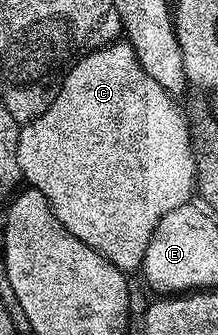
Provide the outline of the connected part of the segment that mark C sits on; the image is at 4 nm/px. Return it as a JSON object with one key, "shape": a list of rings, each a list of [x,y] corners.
{"shape":[[[114,41],[107,47],[98,47],[96,51],[88,52],[72,69],[68,75],[61,80],[55,101],[37,119],[32,119],[29,123],[21,127],[19,137],[19,169],[21,178],[28,186],[34,187],[51,205],[55,217],[71,232],[79,241],[83,241],[91,249],[95,249],[107,261],[111,261],[121,271],[132,273],[140,268],[145,261],[147,245],[153,236],[153,230],[159,225],[159,221],[171,209],[179,209],[179,205],[190,202],[194,198],[197,185],[197,157],[193,145],[191,134],[191,123],[185,120],[183,112],[177,108],[178,100],[169,95],[155,77],[147,77],[143,65],[139,65],[139,57],[135,49],[127,41]]]}

